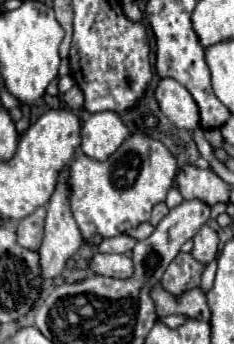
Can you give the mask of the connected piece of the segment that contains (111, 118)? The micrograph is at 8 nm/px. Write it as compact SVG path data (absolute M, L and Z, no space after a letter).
M112 112L92 114L82 126L82 152L94 160L106 160L130 136L122 118Z

